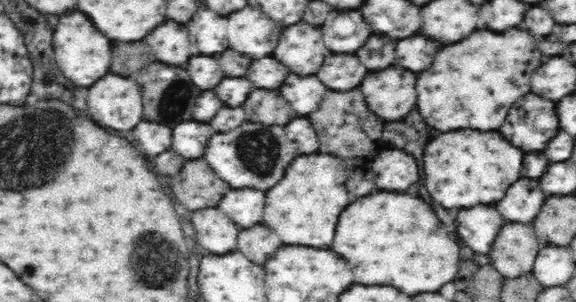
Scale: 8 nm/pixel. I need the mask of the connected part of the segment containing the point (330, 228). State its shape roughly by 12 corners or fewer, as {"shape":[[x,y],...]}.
{"shape":[[336,156],[294,158],[266,192],[284,244],[330,246],[350,204]]}

